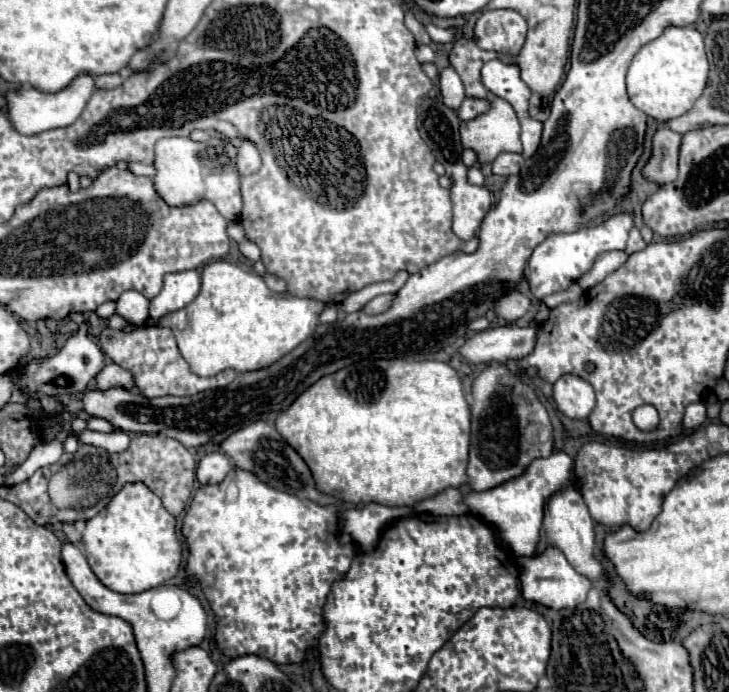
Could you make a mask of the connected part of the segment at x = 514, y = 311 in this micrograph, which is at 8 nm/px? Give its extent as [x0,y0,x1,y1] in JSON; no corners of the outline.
[495,288,531,318]

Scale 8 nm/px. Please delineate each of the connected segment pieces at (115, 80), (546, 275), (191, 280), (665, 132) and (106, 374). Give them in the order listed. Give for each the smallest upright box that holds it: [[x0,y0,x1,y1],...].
[[95,68,131,88],[525,212,633,298],[149,270,201,318],[641,126,681,186],[95,362,135,390]]

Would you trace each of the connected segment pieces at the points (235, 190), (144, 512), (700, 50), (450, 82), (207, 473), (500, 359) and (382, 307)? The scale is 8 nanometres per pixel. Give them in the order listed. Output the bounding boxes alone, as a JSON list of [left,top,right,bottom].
[[155,138,241,220],[83,482,183,594],[627,26,709,122],[439,65,465,110],[197,452,231,484],[459,326,537,364],[363,294,395,314]]

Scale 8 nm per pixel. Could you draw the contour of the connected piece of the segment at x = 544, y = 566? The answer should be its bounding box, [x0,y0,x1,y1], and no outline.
[519,546,589,610]

